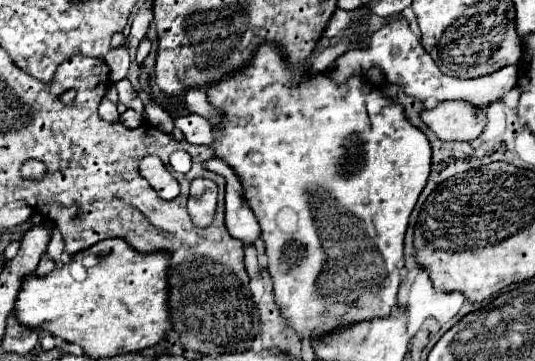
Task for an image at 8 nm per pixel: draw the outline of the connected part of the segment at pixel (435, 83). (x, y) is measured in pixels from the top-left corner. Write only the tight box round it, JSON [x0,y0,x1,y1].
[326,20,518,112]

